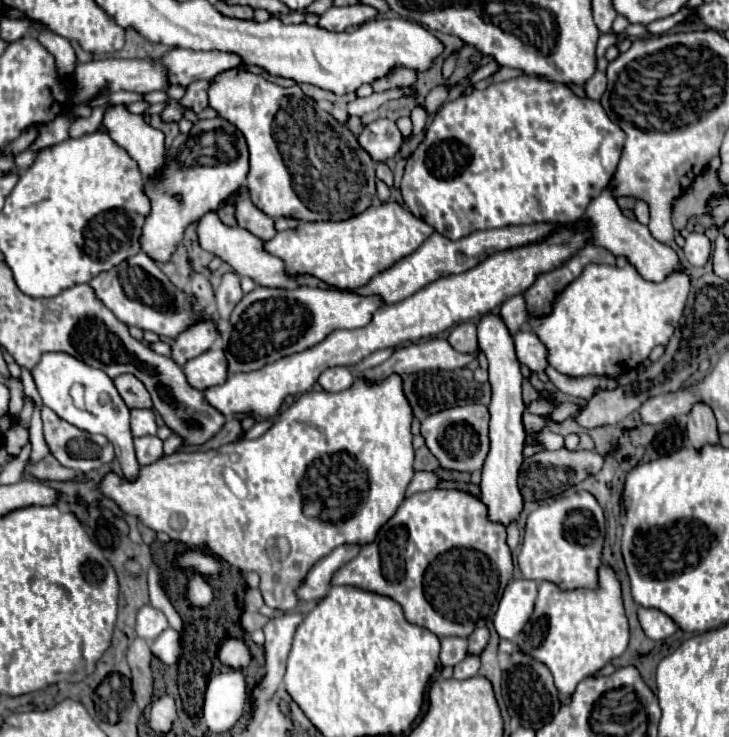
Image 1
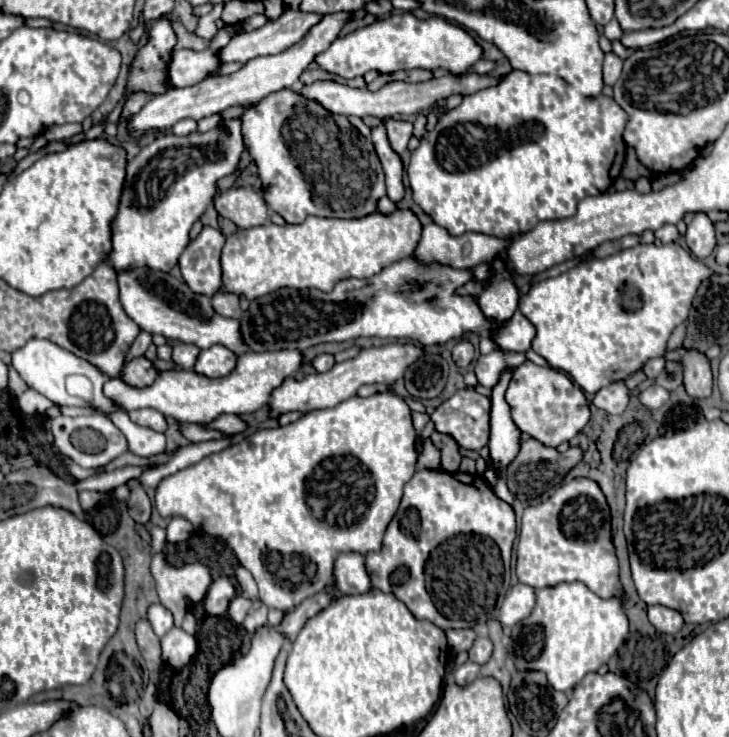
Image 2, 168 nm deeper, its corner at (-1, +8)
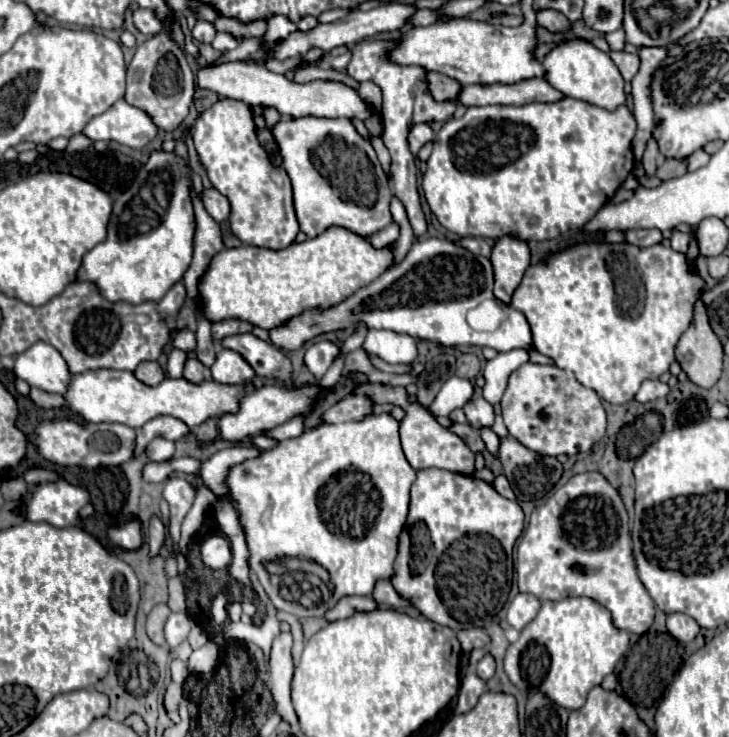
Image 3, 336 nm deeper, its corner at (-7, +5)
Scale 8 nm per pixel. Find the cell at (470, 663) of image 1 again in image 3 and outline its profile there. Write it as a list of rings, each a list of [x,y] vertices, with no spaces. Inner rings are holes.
[[[474,673],[464,675],[454,713],[458,713],[458,715],[460,713],[468,713],[478,703],[478,697],[484,693],[484,689],[486,689],[486,683],[480,677],[476,677]]]

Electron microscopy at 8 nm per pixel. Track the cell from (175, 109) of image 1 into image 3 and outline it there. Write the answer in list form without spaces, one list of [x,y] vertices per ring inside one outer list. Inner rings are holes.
[[[120,99],[106,113],[90,119],[82,133],[90,141],[116,141],[132,149],[142,149],[156,137],[158,127],[144,111]]]

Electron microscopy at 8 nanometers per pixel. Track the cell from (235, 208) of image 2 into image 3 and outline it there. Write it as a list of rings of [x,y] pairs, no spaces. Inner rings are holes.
[[[202,189],[202,203],[214,221],[226,221],[230,215],[230,203],[216,189]]]

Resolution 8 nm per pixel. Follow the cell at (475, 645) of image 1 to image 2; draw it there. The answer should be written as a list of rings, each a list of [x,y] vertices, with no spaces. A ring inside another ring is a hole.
[[[478,636],[478,638],[474,640],[474,644],[472,644],[472,648],[468,650],[470,660],[476,662],[476,664],[488,662],[490,654],[492,654],[492,640],[490,640],[488,636]]]

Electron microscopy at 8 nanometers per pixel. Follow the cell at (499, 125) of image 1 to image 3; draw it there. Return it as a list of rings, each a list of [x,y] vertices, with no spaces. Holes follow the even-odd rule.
[[[566,97],[566,99],[556,101],[556,103],[528,103],[528,105],[522,105],[522,107],[512,107],[512,105],[468,107],[464,117],[460,117],[460,119],[452,117],[436,133],[434,149],[432,149],[432,155],[430,155],[430,159],[426,163],[428,169],[426,169],[424,179],[422,179],[424,197],[426,197],[432,213],[440,221],[440,225],[446,227],[448,231],[460,235],[460,237],[500,239],[504,235],[514,235],[514,237],[520,237],[524,241],[554,239],[558,235],[568,233],[570,229],[578,229],[578,227],[586,225],[592,219],[592,215],[596,215],[596,211],[604,203],[608,203],[612,199],[616,189],[622,185],[622,181],[630,175],[630,171],[634,167],[634,155],[632,155],[632,137],[634,137],[634,133],[636,133],[636,121],[634,121],[634,117],[632,117],[632,113],[628,111],[626,105],[618,107],[616,111],[606,111],[606,109],[596,107],[596,105],[590,105],[590,103]],[[514,143],[516,143],[516,147],[514,147]],[[532,219],[538,219],[538,223],[532,225],[530,223]]]

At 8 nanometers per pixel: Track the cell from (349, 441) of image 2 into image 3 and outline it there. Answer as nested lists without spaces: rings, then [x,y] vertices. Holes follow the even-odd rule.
[[[390,413],[368,415],[360,423],[324,423],[316,429],[308,429],[296,439],[278,443],[274,449],[262,451],[256,459],[244,461],[230,469],[228,487],[244,525],[250,565],[256,571],[264,591],[280,611],[288,611],[296,617],[324,617],[324,613],[330,611],[342,597],[372,595],[378,579],[392,579],[394,559],[398,555],[398,537],[408,515],[410,485],[416,479],[416,471],[404,459],[398,427],[400,423],[392,419]],[[284,557],[310,559],[322,565],[330,575],[330,597],[308,605],[302,603],[306,597],[300,595],[292,601],[284,599],[280,589],[270,583],[270,575],[266,571],[268,561],[280,561]]]

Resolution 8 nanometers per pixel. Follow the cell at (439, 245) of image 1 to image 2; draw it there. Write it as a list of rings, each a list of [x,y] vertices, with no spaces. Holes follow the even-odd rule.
[[[426,224],[424,226],[424,238],[420,238],[420,244],[414,250],[414,258],[420,264],[446,264],[450,268],[474,268],[480,262],[494,260],[510,242],[512,238],[498,238],[498,236],[486,236],[482,232],[466,232],[462,236],[450,236],[442,226],[438,224]]]

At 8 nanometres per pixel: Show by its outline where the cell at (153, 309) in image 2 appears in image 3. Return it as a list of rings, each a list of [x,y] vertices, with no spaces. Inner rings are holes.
[[[232,335],[226,337],[222,347],[240,353],[256,371],[256,375],[276,381],[286,381],[292,375],[290,359],[278,351],[274,345],[254,337],[254,335]]]

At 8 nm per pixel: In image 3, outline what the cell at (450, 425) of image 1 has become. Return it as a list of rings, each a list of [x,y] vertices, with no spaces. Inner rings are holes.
[[[484,397],[468,401],[464,407],[464,413],[466,413],[466,417],[474,429],[490,427],[494,423],[494,409]]]

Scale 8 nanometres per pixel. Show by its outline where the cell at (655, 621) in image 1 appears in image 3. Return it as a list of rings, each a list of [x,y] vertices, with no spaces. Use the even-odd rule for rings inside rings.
[[[672,613],[672,615],[668,615],[666,625],[668,625],[670,635],[676,637],[678,641],[682,641],[682,643],[694,641],[696,635],[700,633],[700,625],[692,617],[688,617],[684,613]]]

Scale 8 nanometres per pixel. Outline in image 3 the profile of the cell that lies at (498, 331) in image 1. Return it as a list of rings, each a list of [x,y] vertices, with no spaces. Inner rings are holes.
[[[504,235],[492,247],[492,267],[494,267],[494,295],[496,299],[510,303],[514,289],[520,285],[524,271],[530,265],[530,247],[522,239],[512,239]]]

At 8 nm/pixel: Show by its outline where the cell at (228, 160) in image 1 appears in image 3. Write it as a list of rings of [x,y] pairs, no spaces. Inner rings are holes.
[[[154,151],[132,187],[112,201],[106,241],[86,253],[76,281],[94,283],[110,303],[160,301],[190,267],[192,243],[194,211],[188,195],[188,165],[174,151]]]

